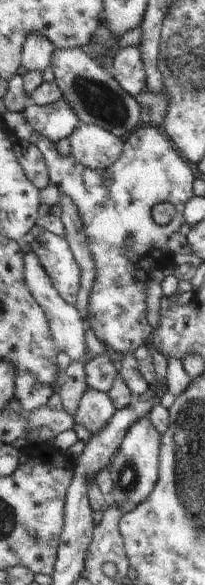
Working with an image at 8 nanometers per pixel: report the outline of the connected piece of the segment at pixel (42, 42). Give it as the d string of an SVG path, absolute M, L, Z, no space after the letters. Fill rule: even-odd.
M34 32L30 34L30 38L26 38L26 48L22 52L22 66L26 70L44 72L50 66L50 60L54 58L54 50L58 48L46 34Z

